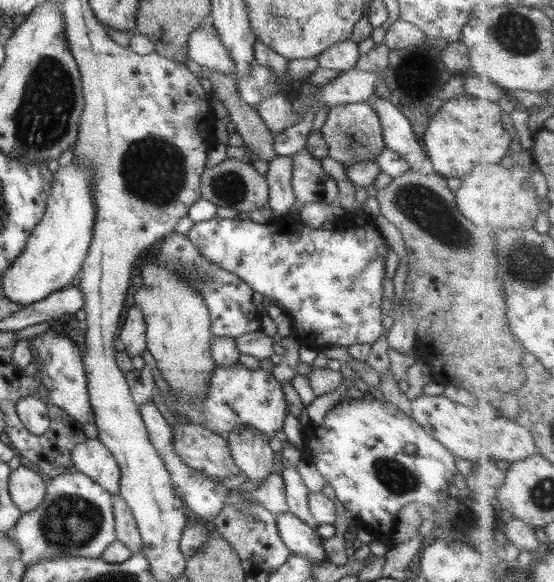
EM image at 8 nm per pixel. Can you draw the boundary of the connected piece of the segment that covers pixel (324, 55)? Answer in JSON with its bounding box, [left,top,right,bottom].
[317,38,360,73]

